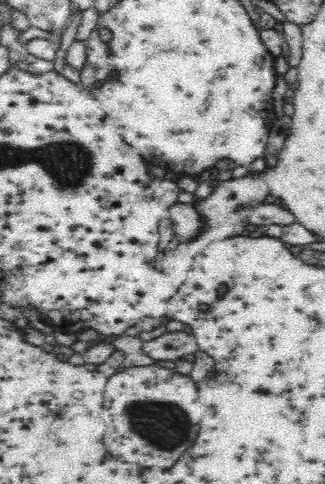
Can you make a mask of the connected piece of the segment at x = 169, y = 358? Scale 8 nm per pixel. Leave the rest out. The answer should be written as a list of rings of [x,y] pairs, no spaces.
[[[167,332],[153,341],[144,342],[145,354],[157,362],[172,365],[188,354],[199,351],[198,343],[190,332]]]

